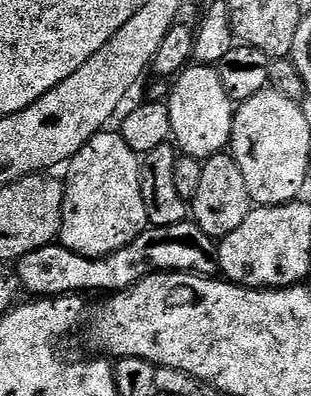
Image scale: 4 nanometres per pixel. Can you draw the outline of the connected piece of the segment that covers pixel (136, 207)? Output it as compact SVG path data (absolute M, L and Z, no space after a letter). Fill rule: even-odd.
M100 132L87 141L74 159L75 174L79 179L75 182L75 202L63 203L63 229L58 241L65 248L77 252L86 258L106 258L108 254L125 248L143 231L148 229L147 195L144 194L145 170L141 165L140 155L123 138L122 133L107 134Z

